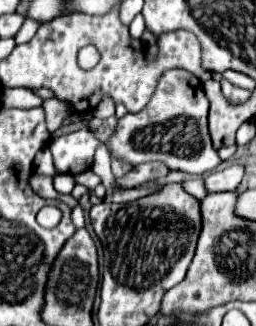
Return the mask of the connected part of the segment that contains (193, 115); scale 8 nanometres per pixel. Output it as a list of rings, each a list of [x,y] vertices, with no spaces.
[[[181,68],[167,70],[161,76],[151,102],[141,112],[125,114],[117,120],[117,128],[107,140],[107,146],[115,158],[131,166],[157,160],[167,164],[171,170],[183,170],[201,176],[221,164],[215,148],[211,146],[207,110],[209,102],[199,78]]]

